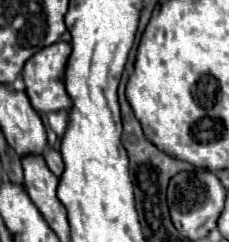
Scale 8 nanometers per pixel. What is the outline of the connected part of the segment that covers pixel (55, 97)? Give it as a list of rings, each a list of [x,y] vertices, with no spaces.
[[[57,41],[45,49],[41,49],[37,55],[33,55],[25,67],[23,67],[23,81],[27,85],[25,93],[31,99],[31,105],[35,111],[41,113],[49,113],[49,111],[69,111],[73,107],[71,97],[67,95],[65,89],[65,69],[67,69],[67,61],[71,57],[71,45],[65,41]]]

